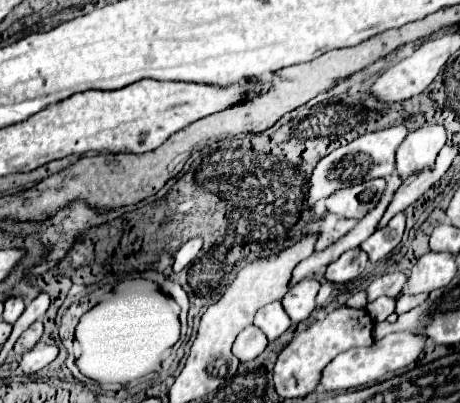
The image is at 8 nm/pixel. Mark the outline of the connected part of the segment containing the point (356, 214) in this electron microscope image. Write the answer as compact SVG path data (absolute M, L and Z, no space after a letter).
M383 179L341 189L335 191L331 197L327 197L327 209L341 217L363 219L367 211L377 205L381 191L383 191Z

